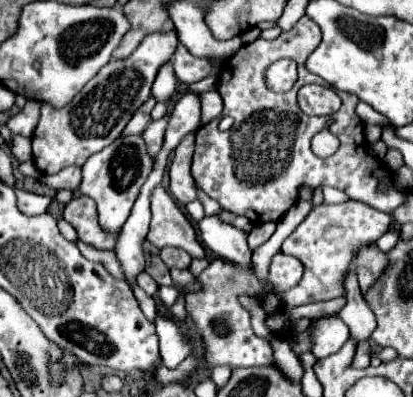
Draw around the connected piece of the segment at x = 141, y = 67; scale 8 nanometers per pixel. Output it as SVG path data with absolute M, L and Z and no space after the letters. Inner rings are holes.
M177 31L149 33L141 45L127 59L111 59L63 109L53 109L49 103L41 105L41 119L33 133L33 163L37 171L53 175L69 165L83 167L85 161L99 149L111 145L129 123L131 115L151 95L151 85L163 63L167 63L177 49Z

